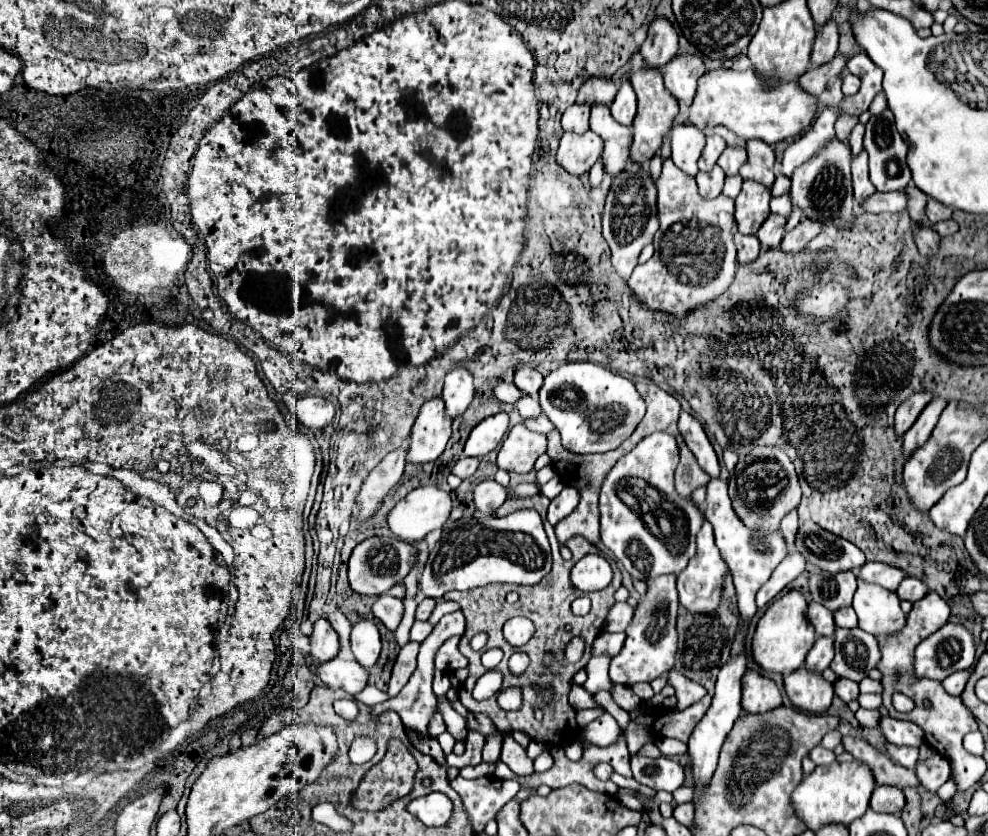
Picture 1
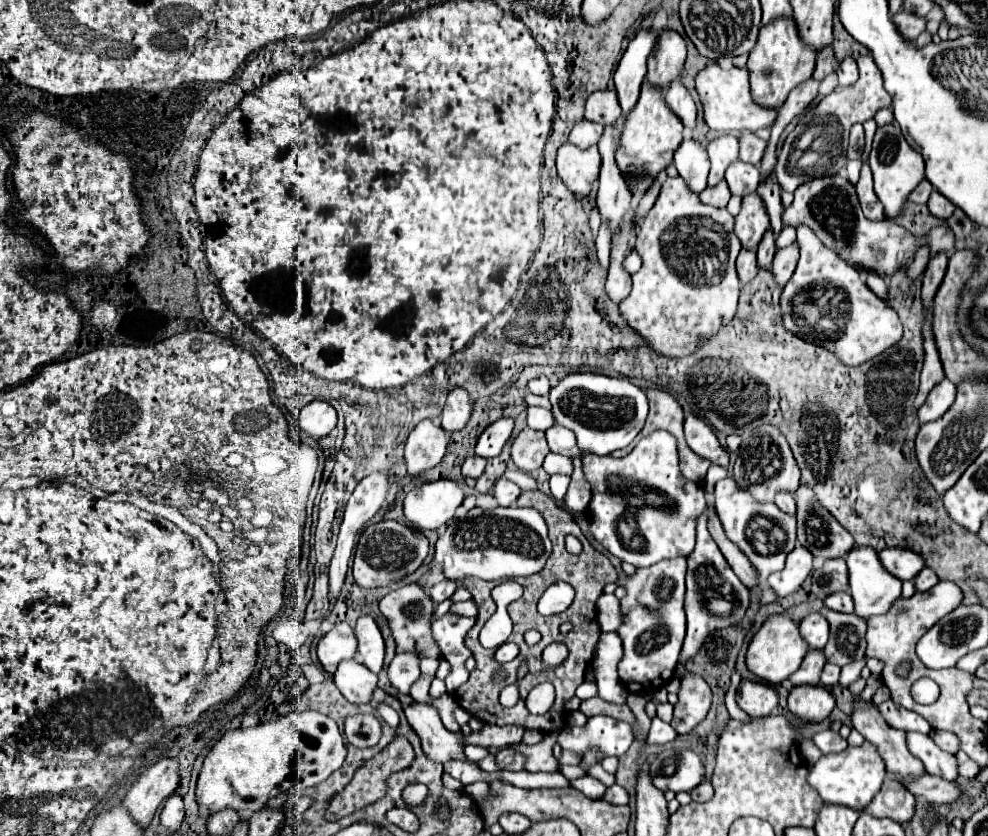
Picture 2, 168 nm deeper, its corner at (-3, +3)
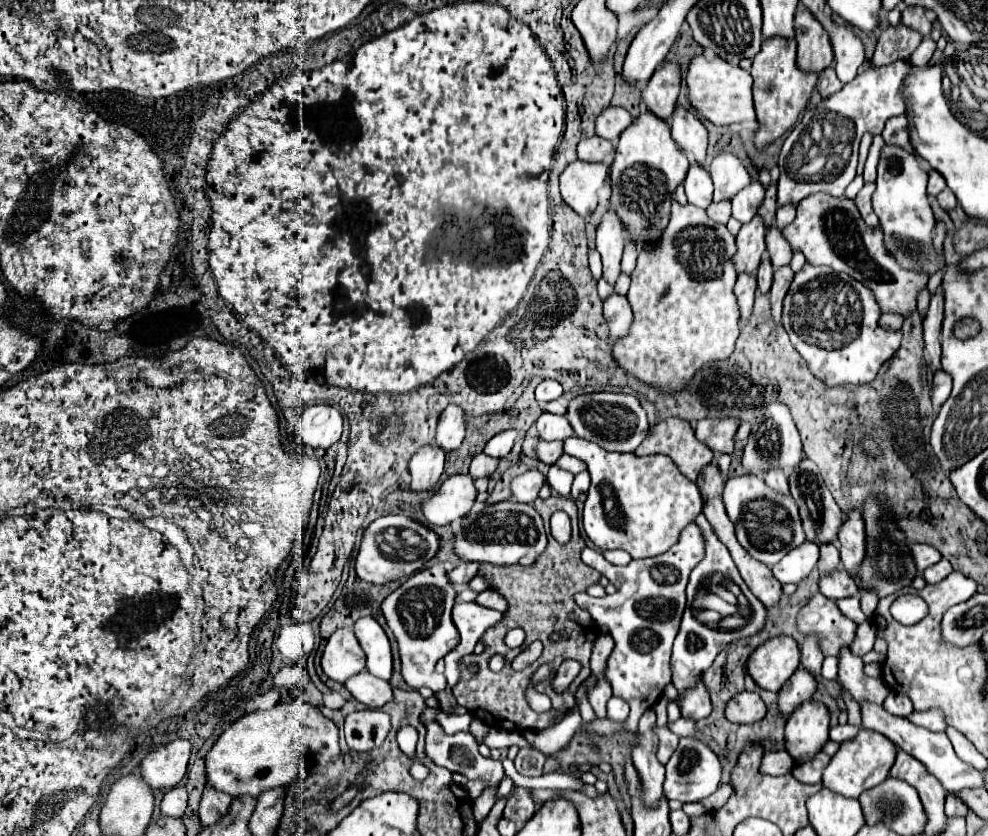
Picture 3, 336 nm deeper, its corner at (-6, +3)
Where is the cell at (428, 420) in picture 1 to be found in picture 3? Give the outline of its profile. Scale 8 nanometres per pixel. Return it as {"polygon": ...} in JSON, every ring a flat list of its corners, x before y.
{"polygon":[[437,444,421,446,409,460,411,488,429,490,443,474,443,462,445,462,445,452,441,450,441,446]]}

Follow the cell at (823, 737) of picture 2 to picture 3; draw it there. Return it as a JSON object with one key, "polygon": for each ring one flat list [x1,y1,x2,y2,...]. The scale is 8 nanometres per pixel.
{"polygon":[[845,724,845,726,835,726,835,728,829,730,829,740,837,742,837,744,843,744,843,742,849,742,851,738,855,738,857,732,859,732,857,726,849,726,849,724]]}

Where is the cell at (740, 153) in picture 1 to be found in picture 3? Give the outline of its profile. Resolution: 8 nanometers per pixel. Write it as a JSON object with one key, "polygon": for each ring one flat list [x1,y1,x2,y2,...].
{"polygon":[[753,180,741,192,737,192,731,200,733,202,733,218,737,218,743,224,749,222,749,218,753,218,753,214,757,214,759,206,763,202,763,194,765,194,765,188,757,180]]}

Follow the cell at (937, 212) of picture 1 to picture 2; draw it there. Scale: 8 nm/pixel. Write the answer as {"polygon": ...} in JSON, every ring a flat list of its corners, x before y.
{"polygon":[[938,190,932,192,932,196,930,196,930,200,928,200,928,208,930,208,930,212,932,212,934,216,938,216,938,218,950,218,952,212,954,212,954,204,952,204,948,198,944,198]]}

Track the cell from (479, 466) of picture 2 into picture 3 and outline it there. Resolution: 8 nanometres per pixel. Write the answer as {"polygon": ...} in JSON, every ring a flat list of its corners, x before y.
{"polygon":[[477,454,471,462,471,468,469,468,469,474,471,478,485,478,485,476,491,476,497,468,497,458,491,458,487,454]]}

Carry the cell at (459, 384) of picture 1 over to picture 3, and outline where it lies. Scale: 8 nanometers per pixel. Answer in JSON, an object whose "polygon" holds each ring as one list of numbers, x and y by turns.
{"polygon":[[449,404,443,414,439,416,439,424,437,424,437,444,445,450,457,450,463,436,465,436,465,412,463,408,459,408,457,404]]}

